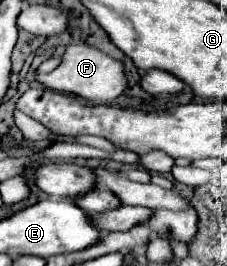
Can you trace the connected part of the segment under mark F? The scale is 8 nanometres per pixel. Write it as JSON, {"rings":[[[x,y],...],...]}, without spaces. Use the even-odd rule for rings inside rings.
{"rings":[[[86,44],[68,46],[68,50],[64,52],[60,60],[60,66],[50,74],[38,74],[38,82],[44,88],[52,88],[56,92],[66,92],[66,94],[74,94],[86,100],[104,100],[104,102],[120,96],[128,88],[124,64],[104,54],[102,50],[94,46],[86,46]]]}

